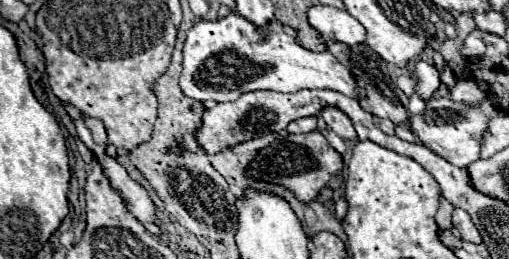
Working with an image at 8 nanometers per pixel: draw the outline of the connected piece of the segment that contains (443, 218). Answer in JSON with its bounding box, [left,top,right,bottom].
[436,197,454,229]

